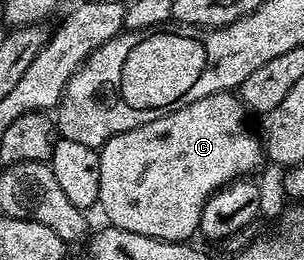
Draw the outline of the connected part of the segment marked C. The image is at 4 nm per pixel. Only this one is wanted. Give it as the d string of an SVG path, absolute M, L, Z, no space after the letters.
M232 91L216 92L210 96L199 98L199 102L191 102L187 106L183 106L179 110L167 113L166 116L155 118L151 122L147 122L143 126L135 126L135 130L127 130L123 134L115 134L115 138L111 138L102 144L99 151L99 198L97 204L99 208L105 211L105 216L110 225L119 230L131 230L131 234L147 234L147 238L159 238L160 240L183 240L188 241L192 232L196 233L201 227L201 215L203 214L203 206L207 203L213 193L219 188L232 184L235 180L248 177L249 172L253 172L260 166L263 161L263 144L260 139L253 137L253 132L249 129L249 124L245 121L247 117L247 109L240 99Z

